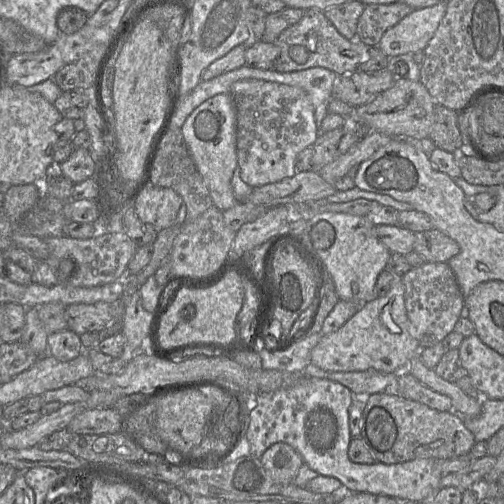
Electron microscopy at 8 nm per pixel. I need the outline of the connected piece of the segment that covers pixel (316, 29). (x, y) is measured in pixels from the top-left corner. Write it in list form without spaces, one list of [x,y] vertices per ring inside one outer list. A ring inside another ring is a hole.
[[[308,9],[304,11],[302,18],[292,26],[286,28],[280,33],[274,42],[280,48],[280,54],[274,63],[274,69],[281,73],[289,73],[294,71],[301,71],[313,67],[322,67],[335,72],[337,75],[347,75],[357,70],[358,65],[364,61],[368,56],[368,51],[370,47],[377,46],[367,46],[364,43],[352,43],[349,39],[345,38],[339,33],[335,26],[328,20],[324,12],[318,9]],[[309,42],[309,57],[305,63],[297,63],[290,56],[290,48],[294,45],[301,45],[308,47]]]

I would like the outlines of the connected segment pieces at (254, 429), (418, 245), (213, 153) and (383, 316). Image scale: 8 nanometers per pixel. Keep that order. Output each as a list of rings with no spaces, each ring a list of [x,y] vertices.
[[[302,374],[299,378],[296,378],[296,380],[292,384],[287,386],[287,387],[281,387],[278,390],[271,391],[271,392],[268,392],[268,393],[261,393],[261,394],[259,394],[257,396],[251,396],[251,397],[252,397],[252,400],[251,400],[251,403],[250,403],[250,412],[249,412],[249,414],[247,414],[245,436],[246,436],[246,438],[248,440],[248,443],[249,443],[249,453],[250,453],[250,455],[252,455],[252,456],[254,456],[256,458],[260,459],[261,456],[263,455],[263,453],[271,445],[273,445],[273,444],[275,444],[277,442],[284,442],[284,443],[290,445],[294,450],[296,450],[300,454],[300,456],[303,459],[303,462],[305,464],[307,464],[310,469],[312,469],[313,471],[317,472],[321,476],[333,477],[333,478],[338,479],[341,482],[341,484],[350,492],[363,492],[363,493],[370,493],[370,494],[374,494],[374,495],[386,495],[386,496],[389,496],[389,497],[397,499],[399,502],[404,502],[404,501],[428,502],[440,489],[442,489],[442,488],[440,488],[440,480],[441,480],[442,474],[439,471],[439,463],[437,461],[437,460],[441,460],[441,459],[419,458],[419,459],[414,459],[414,460],[411,460],[411,461],[407,461],[407,462],[403,462],[403,463],[397,463],[397,464],[383,464],[383,463],[377,462],[377,461],[375,463],[373,463],[373,464],[357,464],[357,463],[352,462],[349,459],[349,457],[348,457],[348,448],[349,448],[350,441],[352,439],[352,437],[350,435],[350,430],[349,430],[349,408],[352,405],[353,393],[347,387],[345,387],[345,386],[343,386],[343,385],[337,383],[337,382],[333,382],[331,380],[317,378],[317,377],[307,377],[307,376],[304,376],[304,374]]]
[[[438,229],[415,233],[415,252],[427,262],[448,262],[460,253],[459,244]]]
[[[230,93],[218,94],[199,105],[181,127],[189,154],[205,184],[215,207],[221,211],[238,202],[234,196],[231,179],[237,162],[237,114]]]
[[[397,277],[383,297],[361,306],[341,328],[324,335],[312,349],[310,363],[331,372],[377,370],[382,373],[400,373],[406,370],[413,356],[420,355],[421,346],[413,336],[413,327],[407,317],[404,302],[404,284]]]

